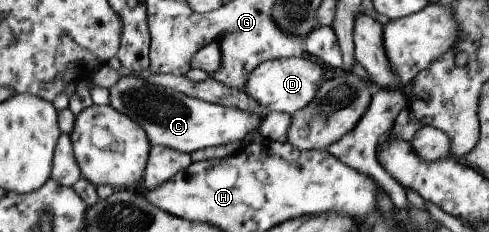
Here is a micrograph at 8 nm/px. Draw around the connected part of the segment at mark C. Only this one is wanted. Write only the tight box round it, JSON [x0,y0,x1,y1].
[109,74,262,154]

